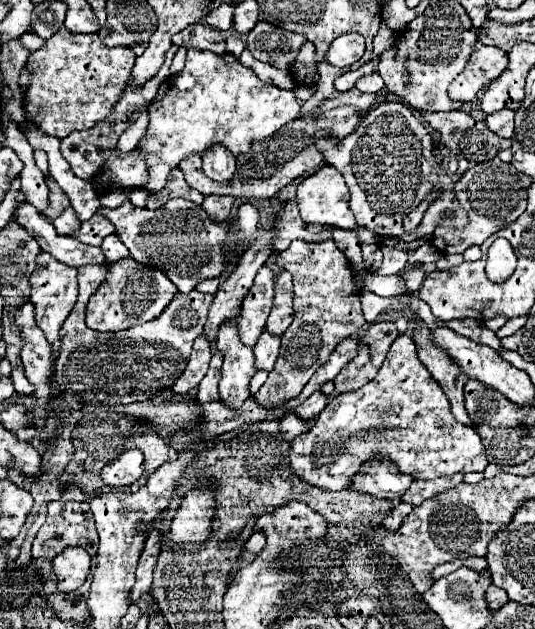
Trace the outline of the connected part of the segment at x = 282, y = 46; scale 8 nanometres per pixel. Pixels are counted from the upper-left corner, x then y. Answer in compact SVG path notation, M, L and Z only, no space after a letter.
M256 23L248 33L248 49L258 61L272 63L278 69L288 69L298 53L298 47L306 43L306 37L300 33L282 31L272 23Z

